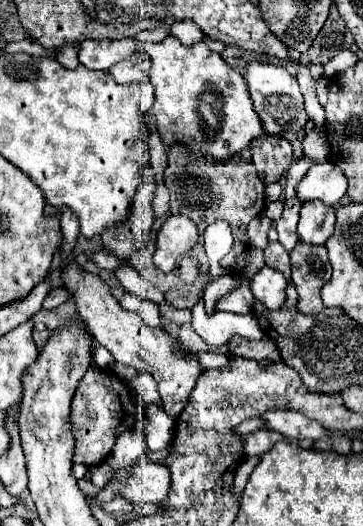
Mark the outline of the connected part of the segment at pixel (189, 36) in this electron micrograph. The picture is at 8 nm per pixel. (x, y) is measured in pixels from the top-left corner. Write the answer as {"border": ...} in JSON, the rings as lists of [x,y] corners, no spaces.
{"border":[[[191,20],[176,21],[170,28],[170,34],[176,36],[184,46],[190,46],[194,42],[200,42],[204,38],[202,30]]]}

